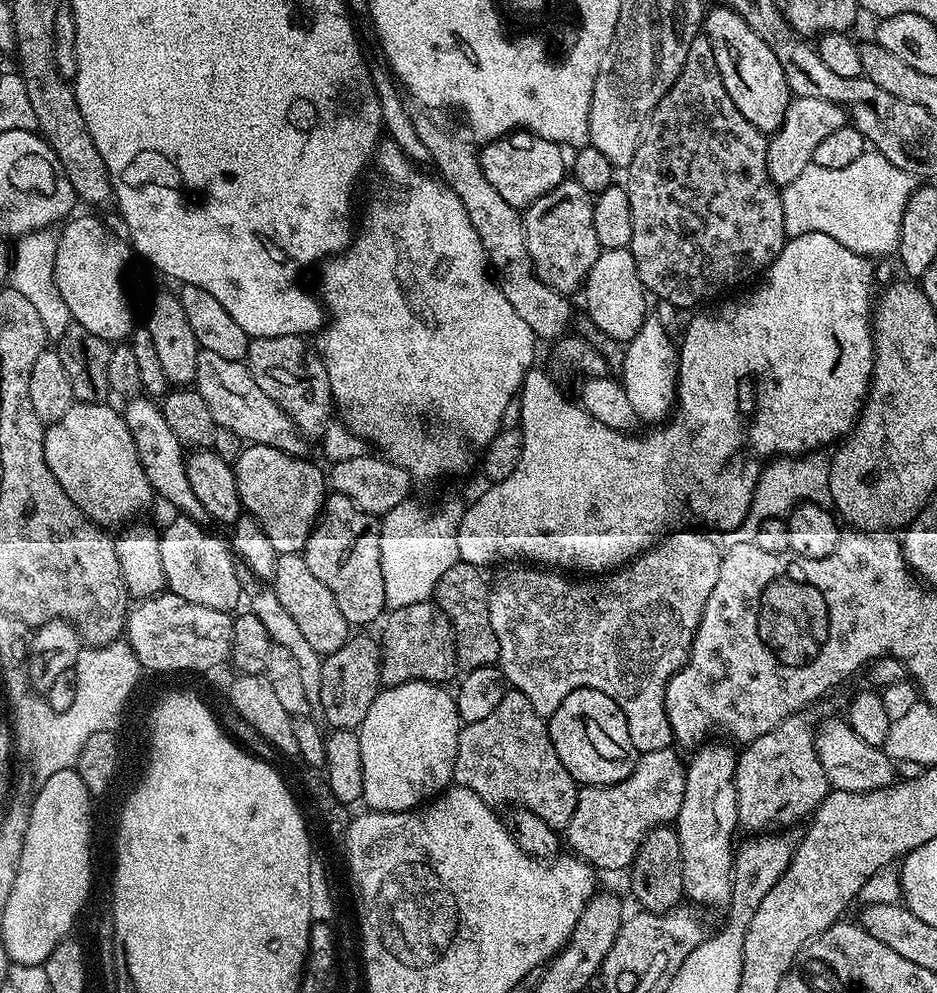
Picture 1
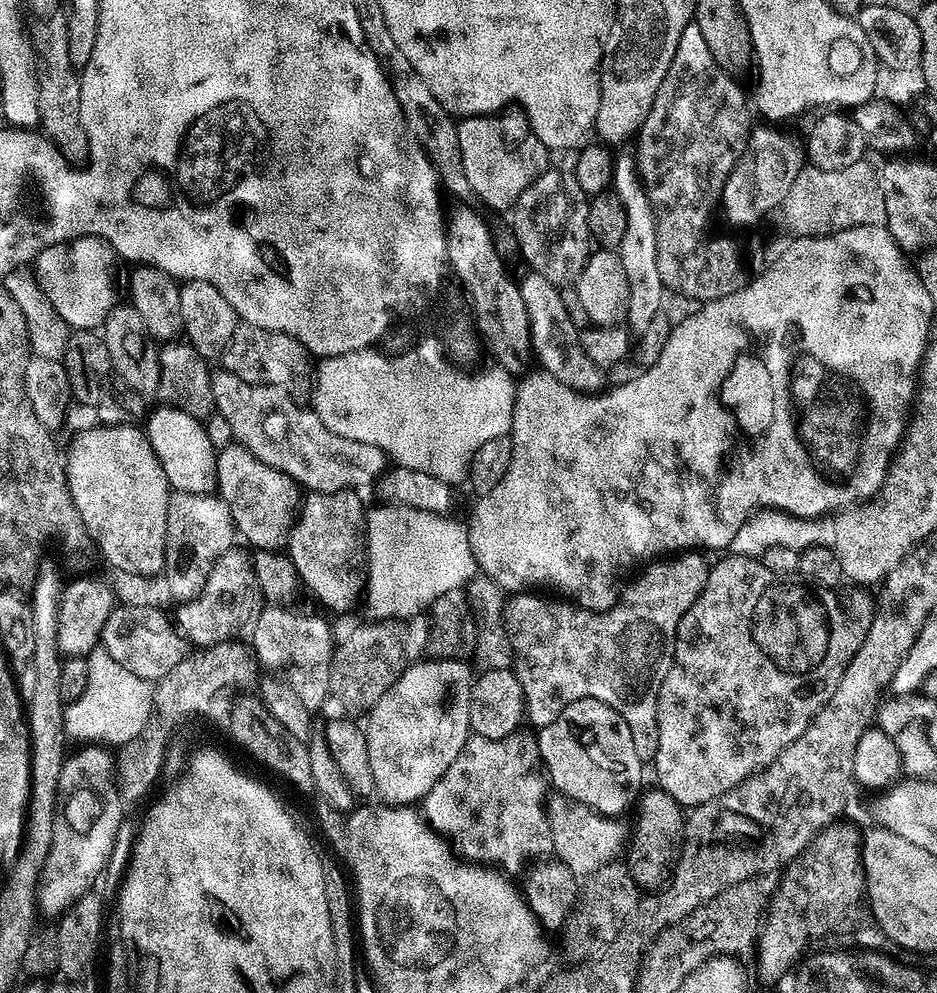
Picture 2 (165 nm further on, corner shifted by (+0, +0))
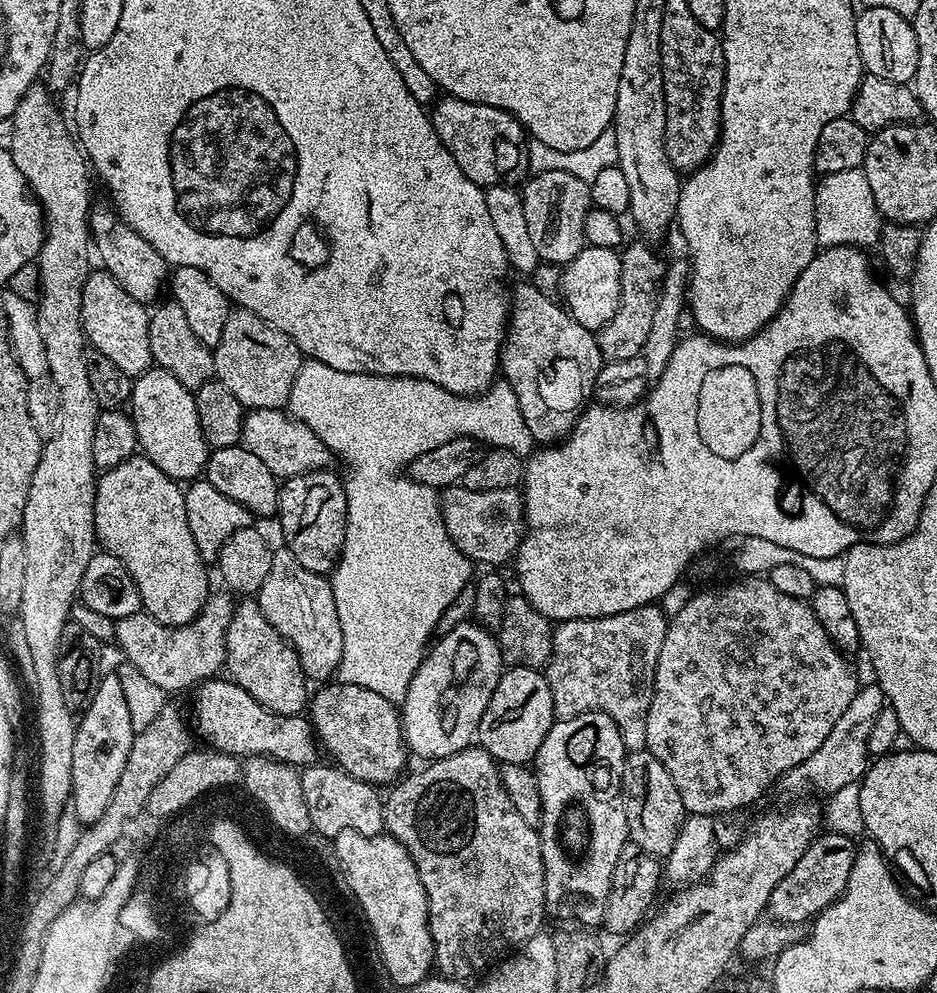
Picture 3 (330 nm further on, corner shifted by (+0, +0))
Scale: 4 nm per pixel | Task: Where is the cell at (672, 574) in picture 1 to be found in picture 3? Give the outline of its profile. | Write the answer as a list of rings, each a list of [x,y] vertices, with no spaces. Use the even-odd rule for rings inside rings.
[[[644,604],[622,614],[603,616],[593,620],[562,620],[552,629],[552,657],[546,665],[550,694],[559,719],[565,720],[583,712],[605,712],[614,718],[628,752],[646,749],[646,714],[656,693],[656,667],[662,642],[666,638],[669,617],[663,607]]]

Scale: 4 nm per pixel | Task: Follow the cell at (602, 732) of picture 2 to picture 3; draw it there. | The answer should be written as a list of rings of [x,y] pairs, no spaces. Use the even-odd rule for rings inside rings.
[[[583,712],[577,716],[571,716],[565,720],[557,719],[550,726],[546,738],[542,738],[542,746],[538,750],[534,761],[534,771],[538,790],[540,791],[540,801],[542,802],[542,814],[538,831],[540,834],[540,845],[542,846],[542,866],[544,867],[544,907],[549,913],[561,916],[564,922],[575,922],[580,926],[599,925],[604,919],[604,906],[608,901],[609,888],[612,885],[614,876],[614,866],[618,866],[620,852],[624,849],[625,844],[629,843],[628,838],[628,819],[624,809],[624,794],[622,791],[622,781],[624,778],[624,758],[626,749],[622,742],[622,734],[610,718],[610,714],[605,712]]]

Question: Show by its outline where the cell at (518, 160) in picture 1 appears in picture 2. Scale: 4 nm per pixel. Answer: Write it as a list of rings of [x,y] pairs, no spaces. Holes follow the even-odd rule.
[[[519,106],[502,108],[498,112],[489,112],[486,116],[465,116],[457,123],[456,129],[458,130],[458,146],[460,147],[460,157],[462,158],[462,170],[466,170],[466,182],[470,182],[472,196],[475,197],[475,199],[480,199],[488,208],[497,208],[498,211],[507,213],[518,202],[518,198],[521,194],[524,193],[543,172],[549,171],[550,164],[548,164],[548,156],[550,156],[550,150],[538,138],[538,134],[534,134],[532,124],[528,120],[528,115],[524,112],[523,108]]]

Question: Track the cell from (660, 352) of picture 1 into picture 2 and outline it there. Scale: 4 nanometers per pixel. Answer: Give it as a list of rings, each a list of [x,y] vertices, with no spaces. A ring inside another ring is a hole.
[[[624,152],[615,157],[616,169],[612,179],[612,188],[622,198],[622,206],[626,206],[626,235],[622,237],[618,255],[622,262],[622,270],[626,270],[626,282],[630,282],[630,306],[628,307],[627,325],[633,333],[639,334],[650,326],[650,318],[654,314],[665,311],[664,295],[666,289],[662,282],[662,274],[658,274],[658,240],[656,229],[656,211],[653,208],[648,191],[640,178],[640,169],[635,155]]]

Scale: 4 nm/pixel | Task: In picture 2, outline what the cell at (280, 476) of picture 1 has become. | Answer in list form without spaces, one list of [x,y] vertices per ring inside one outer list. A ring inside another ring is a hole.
[[[227,444],[216,453],[218,495],[226,502],[230,518],[234,522],[239,539],[245,545],[265,552],[283,549],[288,542],[288,535],[296,524],[296,518],[302,503],[302,489],[282,470],[266,466],[254,454],[250,454],[240,444]]]

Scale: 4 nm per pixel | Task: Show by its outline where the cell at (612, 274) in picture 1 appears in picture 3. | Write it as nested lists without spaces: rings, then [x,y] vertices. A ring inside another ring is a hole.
[[[594,246],[584,247],[571,262],[563,265],[560,277],[560,290],[562,303],[568,313],[593,333],[599,332],[610,318],[618,310],[618,302],[622,294],[622,262],[620,252],[614,248],[603,248]]]

